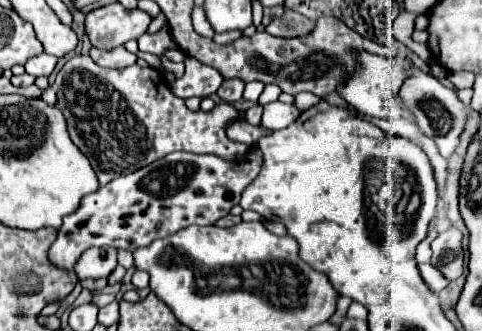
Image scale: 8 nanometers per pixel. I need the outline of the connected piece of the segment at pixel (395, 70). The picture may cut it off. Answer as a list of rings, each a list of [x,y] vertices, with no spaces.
[[[367,52],[359,54],[361,68],[339,88],[341,98],[345,98],[357,112],[363,112],[365,116],[371,118],[383,118],[383,120],[393,120],[393,118],[403,118],[403,112],[397,102],[397,92],[401,88],[401,82],[405,78],[403,62],[399,58],[385,58],[385,56],[373,56]]]

